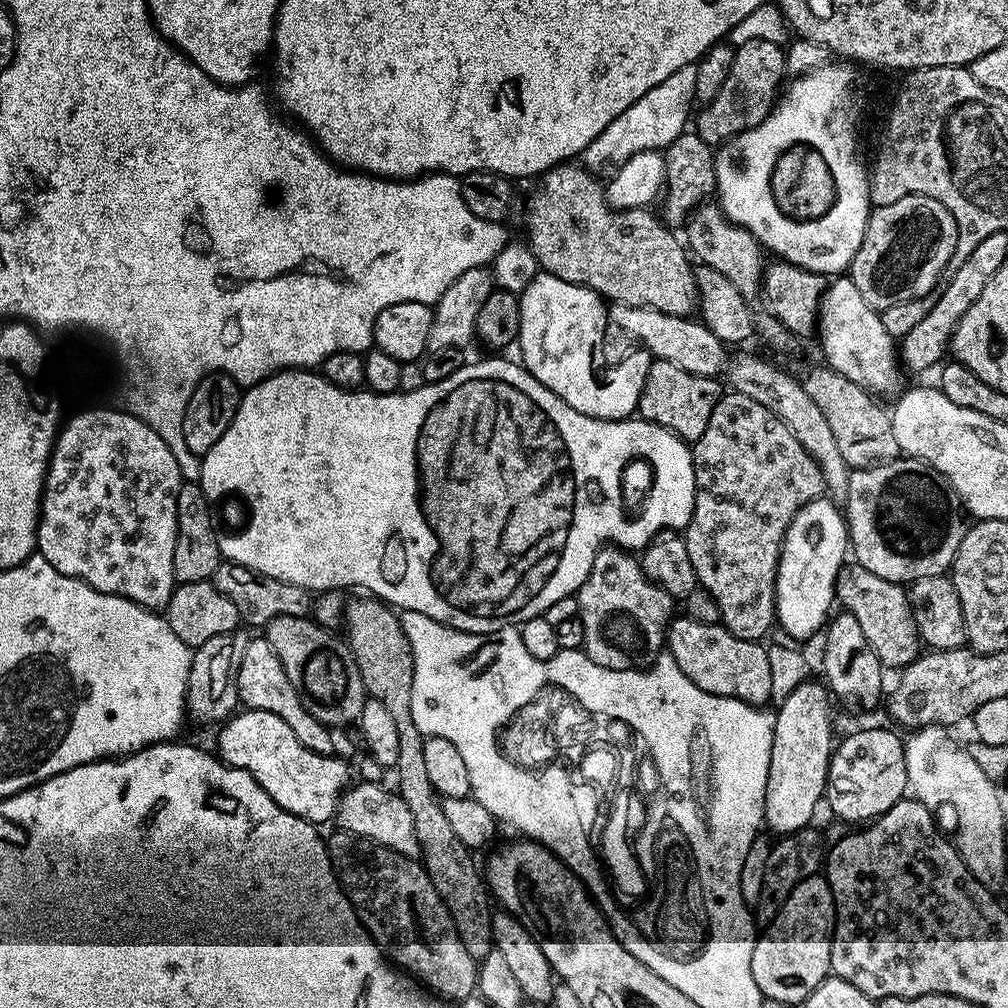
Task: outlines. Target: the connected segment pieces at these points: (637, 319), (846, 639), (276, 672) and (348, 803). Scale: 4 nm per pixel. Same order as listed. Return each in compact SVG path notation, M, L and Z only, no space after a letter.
M617 303L607 309L607 314L613 329L621 328L626 335L633 336L640 343L637 345L643 346L657 360L674 362L674 366L682 366L682 370L699 376L716 378L725 371L730 359L729 353L724 353L726 346L699 319Z
M843 610L837 611L827 621L823 636L825 676L823 679L831 695L841 696L848 704L861 704L864 708L874 707L880 700L880 687L884 684L886 672L878 654L874 654L870 642L866 642L866 634L862 634L862 626L858 626L858 618Z
M249 639L246 654L242 654L242 662L238 666L236 694L239 703L245 709L278 714L278 718L282 718L282 722L286 722L286 726L290 726L290 730L294 730L294 738L298 738L298 742L302 742L302 746L323 756L333 755L333 733L327 724L318 722L318 718L314 718L314 714L310 714L310 710L306 710L306 706L302 706L302 698L294 690L294 686L290 686L290 678L286 678L286 670L282 670L282 662L278 662L278 654L274 654L274 650L270 650L268 640Z
M355 784L341 795L334 824L337 829L351 833L378 845L391 848L396 853L415 859L420 855L417 835L414 834L414 822L410 808L397 791L392 792L376 784Z

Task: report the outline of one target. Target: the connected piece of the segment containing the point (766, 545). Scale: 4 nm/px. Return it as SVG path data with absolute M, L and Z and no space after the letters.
M731 390L725 391L721 395L720 401L714 406L714 414L710 414L706 434L702 434L702 438L698 438L691 445L691 450L692 465L696 475L696 497L694 498L692 517L687 528L683 529L682 535L686 542L686 550L690 554L690 563L694 565L696 583L699 587L706 589L710 594L710 598L714 598L714 602L718 602L720 623L723 624L726 630L730 630L730 634L734 634L734 638L746 638L757 642L763 641L765 639L763 636L771 630L772 624L774 628L777 623L776 571L780 561L780 547L784 541L784 532L790 526L794 514L798 514L798 510L802 506L806 506L811 500L821 499L825 495L826 489L822 478L822 470L818 466L818 462L814 462L812 455L802 446L802 442L798 442L798 438L794 438L794 434L790 434L787 426L774 413L766 410L762 406L762 402L754 402L754 398L746 398L746 394L738 394Z

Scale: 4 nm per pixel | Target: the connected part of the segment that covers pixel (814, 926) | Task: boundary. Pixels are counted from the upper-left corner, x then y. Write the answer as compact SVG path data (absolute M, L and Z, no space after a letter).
M817 874L807 876L786 898L782 910L757 935L750 970L758 990L766 1000L803 1005L808 995L827 980L831 970L832 930L836 927L836 907L827 879Z

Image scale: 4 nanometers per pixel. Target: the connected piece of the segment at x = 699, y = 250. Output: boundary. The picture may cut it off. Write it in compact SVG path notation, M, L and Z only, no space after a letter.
M708 207L697 208L686 221L686 227L688 227L687 251L697 261L700 259L699 263L703 267L718 270L718 274L723 274L738 289L738 294L742 294L749 302L755 301L755 296L761 295L764 283L765 249L754 238L754 234L750 234L750 230L746 230L728 219L719 207Z

